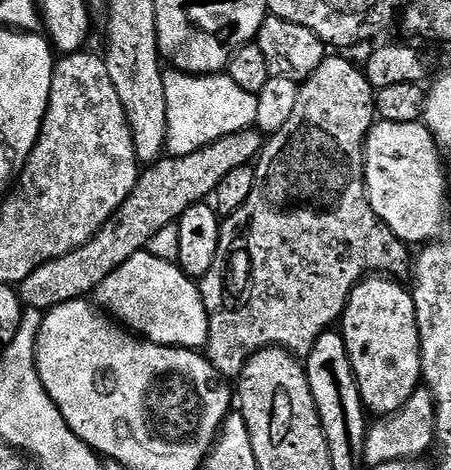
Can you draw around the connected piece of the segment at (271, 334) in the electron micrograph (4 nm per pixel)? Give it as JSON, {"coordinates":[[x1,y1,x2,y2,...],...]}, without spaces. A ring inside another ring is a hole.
{"coordinates":[[328,55,323,58,321,67,313,71,306,81,299,85,299,94,297,95,297,105,293,110,291,121,285,123,279,133,274,134,264,144,263,152,257,158,257,164,254,166,255,182,253,183,252,193,249,195,243,206,234,214,228,216,222,222,219,230,219,250,215,256,215,262,210,271,201,278,201,285,204,290,215,288,227,288,227,293,232,297,232,309,227,309,224,313,210,314,211,334,205,346,205,356,211,363,211,368,216,374,223,377,238,378,243,372,243,366,247,361,259,352,268,347,278,347,286,349,288,353,294,353,300,359,310,357,313,347,321,334,328,332,331,325,342,318,347,310,347,300,351,298,351,292,355,290,356,285,364,280,368,275,390,275,395,279,403,279,409,273,409,257,407,261,408,246,389,231,389,227,373,211,373,207,367,198,367,180,363,174,363,163,367,152,367,137,371,134,372,125,376,124,377,114,375,112,376,90,371,88,367,82,366,72,359,69,351,61,346,61,346,56]]}

